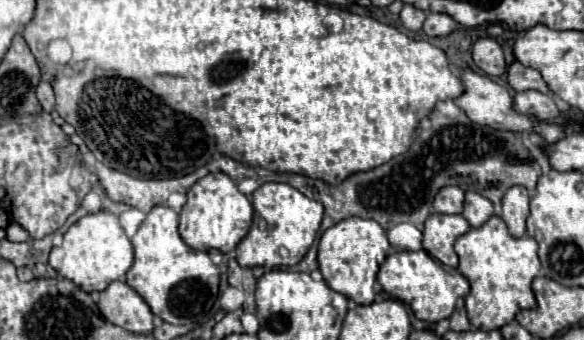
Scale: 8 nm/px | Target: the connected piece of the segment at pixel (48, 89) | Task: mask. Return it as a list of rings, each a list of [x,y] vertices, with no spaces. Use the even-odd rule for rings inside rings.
[[[40,82],[38,84],[38,90],[36,90],[36,98],[42,106],[44,112],[52,112],[54,110],[54,92],[52,92],[52,86],[48,82]]]

